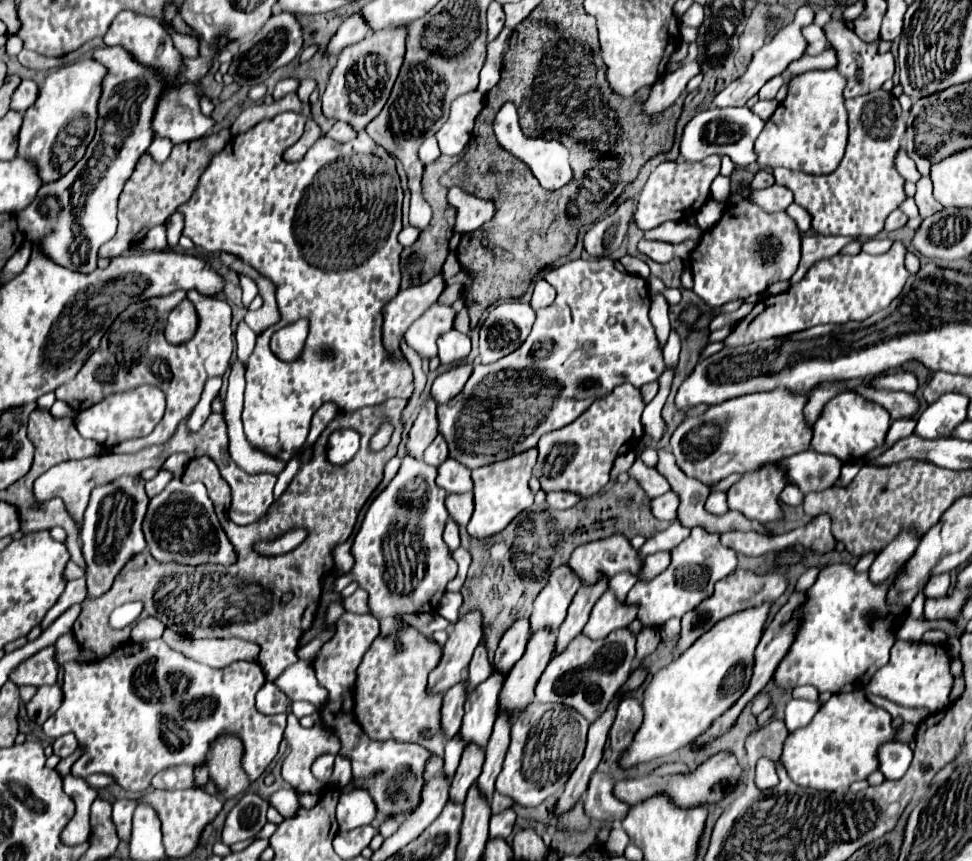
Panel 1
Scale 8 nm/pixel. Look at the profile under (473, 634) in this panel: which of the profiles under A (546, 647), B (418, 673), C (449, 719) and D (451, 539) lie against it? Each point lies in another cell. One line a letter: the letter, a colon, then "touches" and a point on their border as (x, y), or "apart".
A: apart
B: touches (431, 672)
C: touches (453, 685)
D: apart

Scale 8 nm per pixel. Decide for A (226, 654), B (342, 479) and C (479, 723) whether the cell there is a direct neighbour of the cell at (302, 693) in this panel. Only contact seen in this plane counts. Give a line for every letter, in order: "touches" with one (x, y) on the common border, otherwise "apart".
A: apart
B: touches (286, 669)
C: apart

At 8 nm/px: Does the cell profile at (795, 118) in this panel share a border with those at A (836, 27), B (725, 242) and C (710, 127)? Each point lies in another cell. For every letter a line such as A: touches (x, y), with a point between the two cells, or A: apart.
A: touches (845, 79)
B: apart
C: touches (755, 142)

